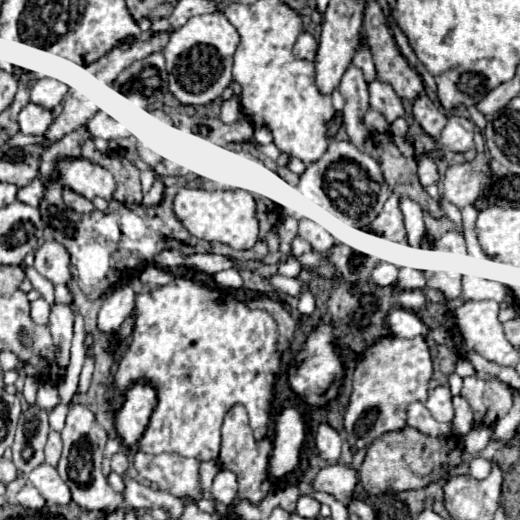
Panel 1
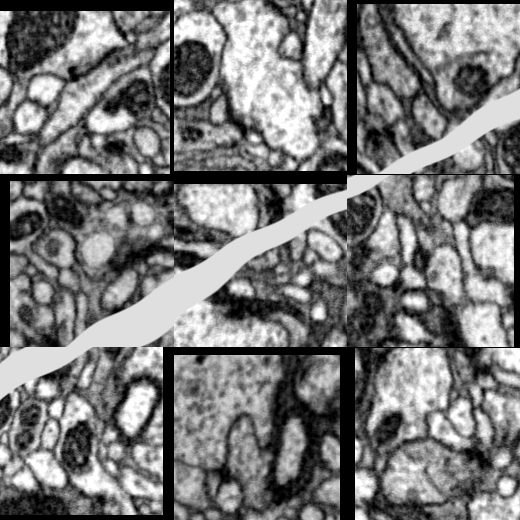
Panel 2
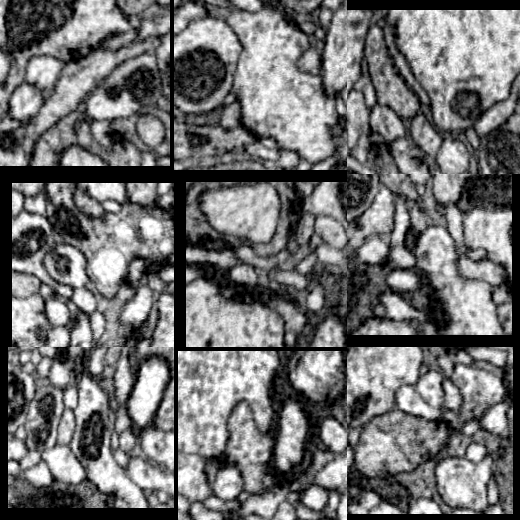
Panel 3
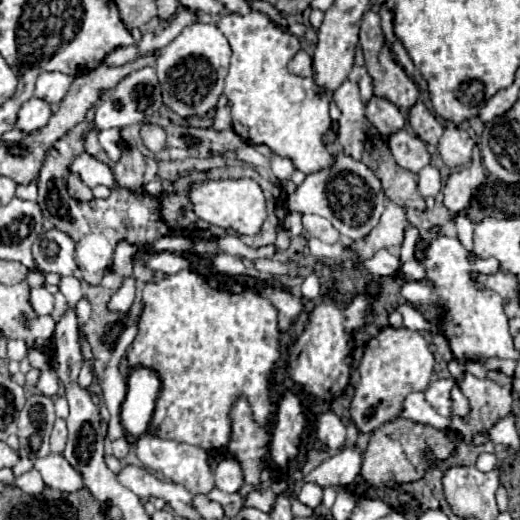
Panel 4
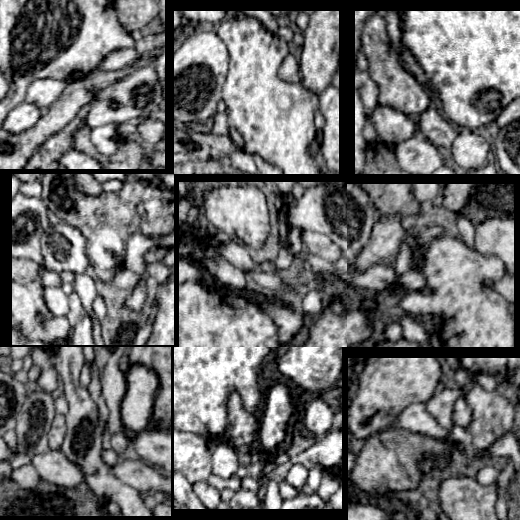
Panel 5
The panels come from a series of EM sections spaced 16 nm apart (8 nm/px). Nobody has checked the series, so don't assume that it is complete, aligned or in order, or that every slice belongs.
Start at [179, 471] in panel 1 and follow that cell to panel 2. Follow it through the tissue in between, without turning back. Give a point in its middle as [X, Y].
[180, 481]

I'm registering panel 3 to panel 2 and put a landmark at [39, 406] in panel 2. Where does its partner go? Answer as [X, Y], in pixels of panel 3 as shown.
[54, 395]

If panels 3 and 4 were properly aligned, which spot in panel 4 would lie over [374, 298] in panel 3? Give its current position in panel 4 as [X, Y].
[389, 308]

